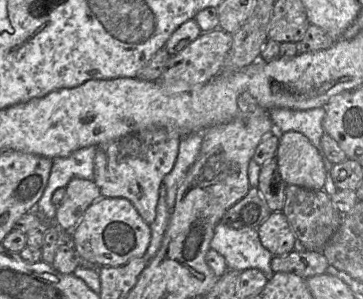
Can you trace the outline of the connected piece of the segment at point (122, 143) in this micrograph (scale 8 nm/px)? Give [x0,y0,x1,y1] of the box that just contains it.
[93,127,180,224]

